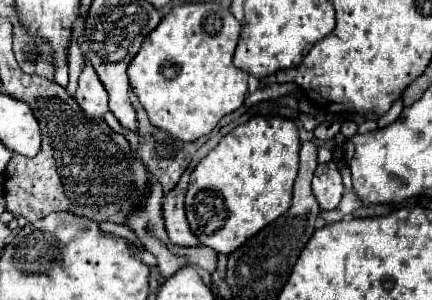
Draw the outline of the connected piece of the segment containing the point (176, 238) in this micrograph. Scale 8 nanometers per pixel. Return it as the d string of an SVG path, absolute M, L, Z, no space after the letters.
M184 174L176 188L166 196L162 204L164 212L164 222L166 222L166 232L170 236L170 242L176 246L198 246L198 238L190 232L186 214L184 214L184 196L188 188L188 178L190 174Z

